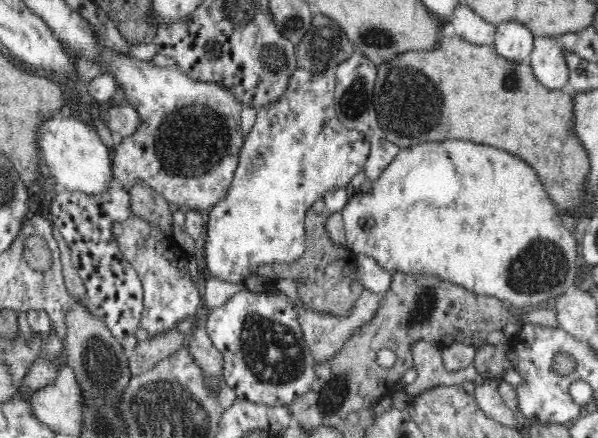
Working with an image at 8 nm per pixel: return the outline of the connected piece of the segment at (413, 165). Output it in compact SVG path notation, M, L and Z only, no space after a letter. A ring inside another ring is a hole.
M447 141L447 143L417 143L415 146L400 148L393 161L385 167L377 181L372 182L372 187L367 193L352 193L347 205L341 210L346 233L346 247L355 254L367 255L377 261L383 270L391 275L403 271L405 274L431 274L443 280L457 284L481 296L497 298L508 303L511 311L520 312L530 308L550 305L553 299L563 295L573 287L578 277L581 258L577 255L578 243L575 242L573 233L563 226L559 218L558 206L549 199L546 189L541 187L535 171L515 155L501 151L501 148L477 145L471 141Z

